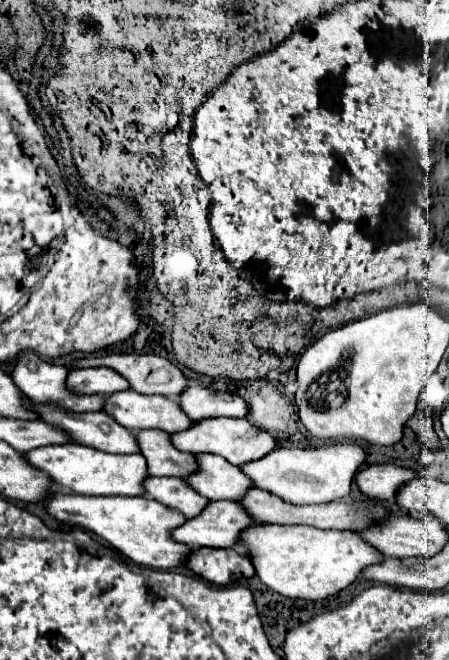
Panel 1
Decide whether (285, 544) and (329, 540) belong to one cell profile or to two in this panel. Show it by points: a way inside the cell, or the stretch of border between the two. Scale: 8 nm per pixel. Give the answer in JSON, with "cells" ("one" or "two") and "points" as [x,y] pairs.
{"cells":"one","points":[[307,543]]}

